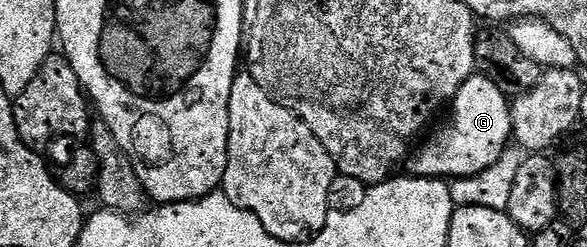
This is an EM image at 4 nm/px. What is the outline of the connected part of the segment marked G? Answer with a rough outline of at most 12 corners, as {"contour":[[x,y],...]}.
{"contour":[[481,72],[412,155],[416,177],[475,177],[511,146],[513,108]]}

